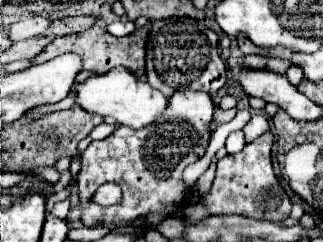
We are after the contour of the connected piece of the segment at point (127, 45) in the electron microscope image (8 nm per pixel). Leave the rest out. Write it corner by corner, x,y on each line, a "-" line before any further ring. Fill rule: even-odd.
100,21
94,27
90,27
88,31
84,31
84,33
54,39
38,57
34,57
34,65
44,63
44,61
48,61
48,59
52,59
56,55
62,55
62,53
76,53
76,55
82,55
84,69
90,69
90,71
96,71
96,73
108,73
110,69
122,65
122,67
130,69
136,77
144,77
144,55
146,55
144,43
146,43
146,39
148,39
148,25
144,29
136,29
128,37
118,39
118,37
108,35
106,25

